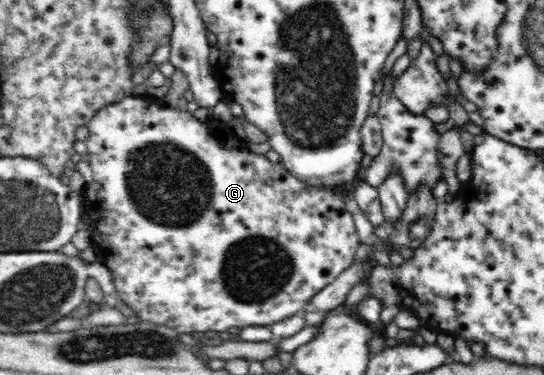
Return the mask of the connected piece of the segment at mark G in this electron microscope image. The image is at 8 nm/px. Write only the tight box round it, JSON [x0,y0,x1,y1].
[83,96,362,333]

